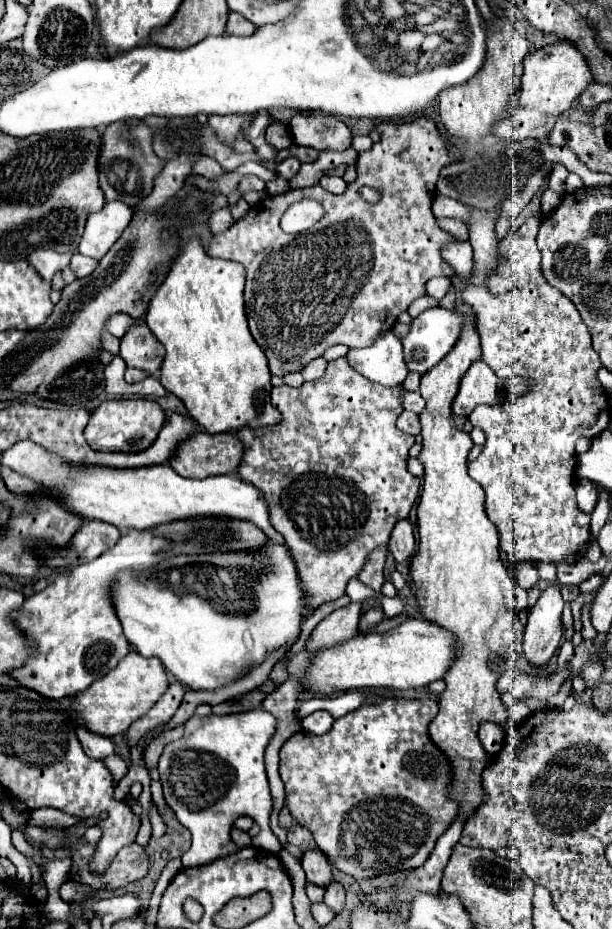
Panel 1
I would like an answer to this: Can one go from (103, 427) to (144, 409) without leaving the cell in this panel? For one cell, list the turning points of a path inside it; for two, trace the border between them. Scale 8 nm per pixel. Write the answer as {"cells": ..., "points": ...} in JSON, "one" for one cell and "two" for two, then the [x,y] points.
{"cells":"one","points":[[127,429]]}

